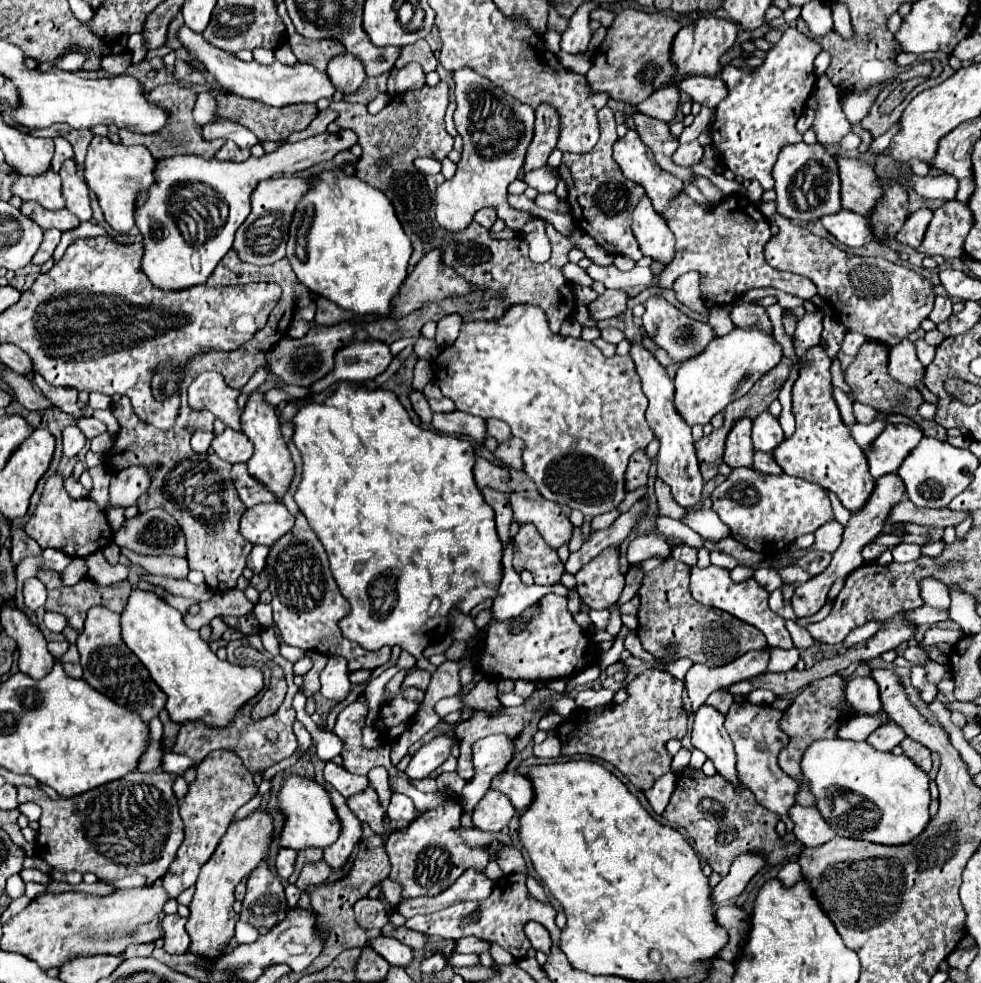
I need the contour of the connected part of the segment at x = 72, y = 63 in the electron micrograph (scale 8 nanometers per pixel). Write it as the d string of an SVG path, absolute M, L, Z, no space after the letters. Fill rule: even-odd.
M83 52L67 54L67 56L57 64L57 68L63 68L63 70L79 70L87 60L89 60L89 56L83 54Z

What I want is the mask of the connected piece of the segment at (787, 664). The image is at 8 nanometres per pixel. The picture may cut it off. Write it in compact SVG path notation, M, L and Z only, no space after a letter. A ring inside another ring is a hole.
M793 646L789 650L783 648L767 648L771 662L769 662L769 672L787 672L791 668L795 668L797 660L799 660L799 650Z

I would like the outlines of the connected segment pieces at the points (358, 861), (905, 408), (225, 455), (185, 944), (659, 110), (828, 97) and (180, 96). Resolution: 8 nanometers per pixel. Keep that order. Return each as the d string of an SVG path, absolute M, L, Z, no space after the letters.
M377 834L365 838L365 844L359 844L359 852L353 858L353 866L349 870L349 874L345 874L343 878L335 880L335 882L323 882L323 884L313 884L307 886L307 894L311 898L311 908L317 910L317 914L321 916L318 921L319 928L325 930L327 934L325 948L321 952L321 956L329 956L329 964L333 962L333 958L337 954L341 954L347 948L355 948L355 946L363 946L367 942L367 934L365 930L355 922L353 916L353 904L359 898L365 898L369 894L369 890L379 882L385 880L391 872L391 862L389 856L385 852L385 846L381 844L381 838Z
M865 342L861 348L859 348L859 354L855 356L855 360L851 362L851 366L847 368L845 372L845 380L847 384L851 386L855 398L861 402L861 404L869 404L873 406L875 410L879 412L889 412L889 414L905 414L909 418L913 418L921 428L923 428L923 434L927 436L935 436L935 438L941 438L945 440L947 434L945 430L935 424L935 422L925 422L925 420L917 420L917 406L923 402L923 396L919 390L915 388L905 388L903 384L897 384L889 372L887 372L887 360L889 360L889 348L885 344L879 344L879 342Z
M225 428L223 434L215 436L211 442L213 452L231 464L235 462L247 462L249 456L253 454L253 444L243 432L235 432L231 428Z
M167 914L161 922L163 926L163 940L165 940L165 946L163 950L169 952L169 954L181 954L181 952L187 952L189 950L189 934L185 930L185 924L187 924L187 918L179 916L179 914Z
M667 86L661 90L655 90L647 100L643 100L637 110L657 118L661 122L671 122L675 118L675 112L679 108L679 90L675 86Z
M819 76L813 88L813 96L819 98L819 110L815 112L813 130L819 144L835 144L849 130L851 124L845 118L839 102L839 90L829 82L827 76Z
M177 82L175 84L157 86L155 90L151 90L151 96L161 96L161 102L167 104L169 112L173 112L173 120L169 120L169 128L163 128L161 132L157 132L153 136L141 136L141 134L135 134L135 132L119 130L119 136L121 136L123 144L147 146L149 150L153 150L153 156L159 158L159 160L161 158L171 158L171 156L177 156L177 154L195 154L195 156L201 156L201 158L209 160L225 144L225 140L213 140L213 142L203 140L201 128L193 120L193 106L195 106L195 100L197 100L197 92L191 90L189 86L177 84Z

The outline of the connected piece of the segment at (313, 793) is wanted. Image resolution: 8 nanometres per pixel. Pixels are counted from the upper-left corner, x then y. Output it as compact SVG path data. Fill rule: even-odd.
M289 774L283 778L281 790L277 792L277 810L283 812L285 822L279 832L279 844L285 848L301 850L307 846L319 846L325 848L333 844L339 836L339 820L337 814L333 812L329 794L319 782L313 782L309 778L303 778L299 774Z

